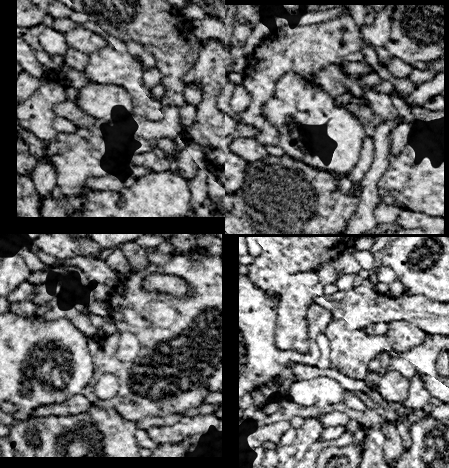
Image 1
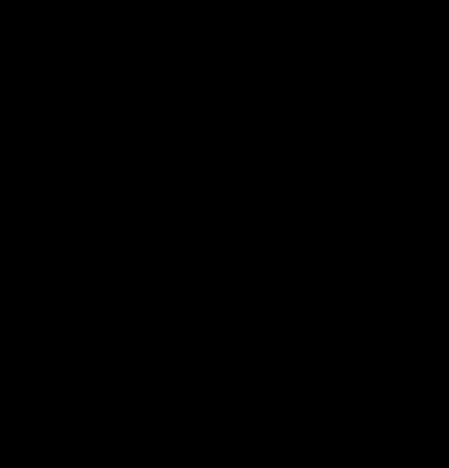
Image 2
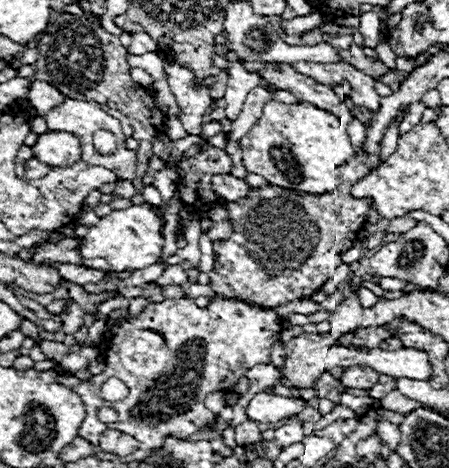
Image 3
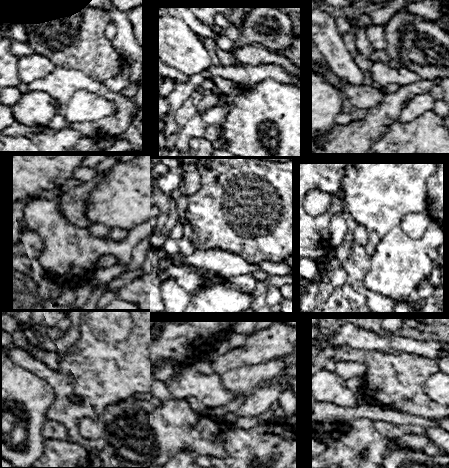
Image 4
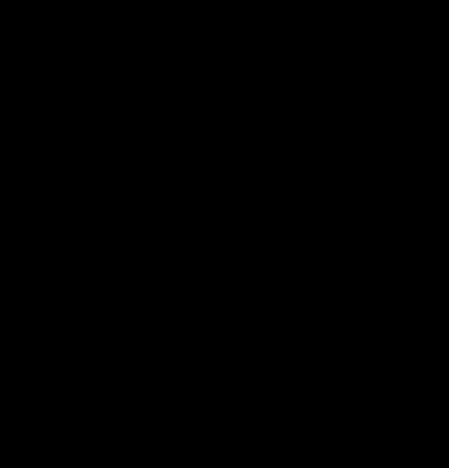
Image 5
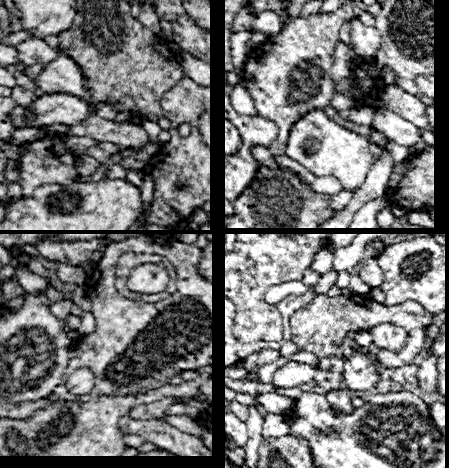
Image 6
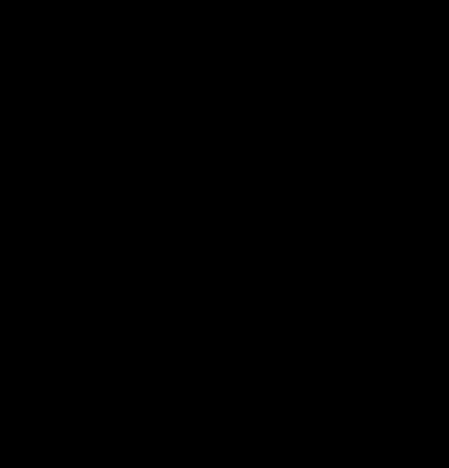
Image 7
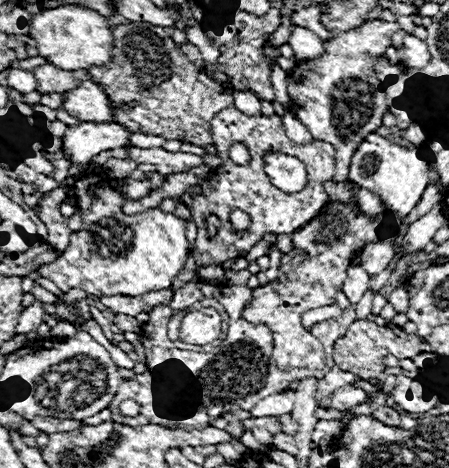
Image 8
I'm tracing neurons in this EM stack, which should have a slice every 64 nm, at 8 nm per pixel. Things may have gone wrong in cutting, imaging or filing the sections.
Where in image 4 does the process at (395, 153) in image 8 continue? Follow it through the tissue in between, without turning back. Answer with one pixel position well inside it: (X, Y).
(277, 124)

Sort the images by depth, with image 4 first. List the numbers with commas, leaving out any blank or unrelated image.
4, 3, 1, 6, 8

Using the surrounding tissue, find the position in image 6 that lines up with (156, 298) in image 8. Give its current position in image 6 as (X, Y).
(105, 244)

